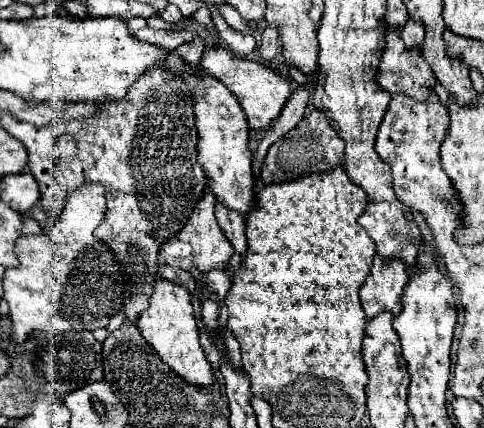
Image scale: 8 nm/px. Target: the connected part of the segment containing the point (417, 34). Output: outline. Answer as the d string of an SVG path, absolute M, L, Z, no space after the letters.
M408 20L408 24L402 28L400 36L402 36L402 40L404 40L406 50L420 48L420 46L422 46L422 38L424 38L424 28L422 28L422 24L420 24L420 22Z

